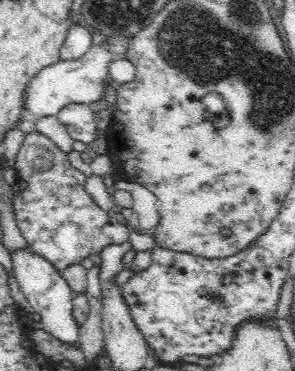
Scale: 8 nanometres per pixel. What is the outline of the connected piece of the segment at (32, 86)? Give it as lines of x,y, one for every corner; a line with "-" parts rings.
122,35
112,41
96,43
77,60
58,61
50,63
50,66
42,67
30,80
25,89
25,108
31,111
36,119
54,117
70,104
92,104
100,101
106,91
106,83
110,83
108,77
108,65
113,61
114,55
123,55
127,49
128,40

